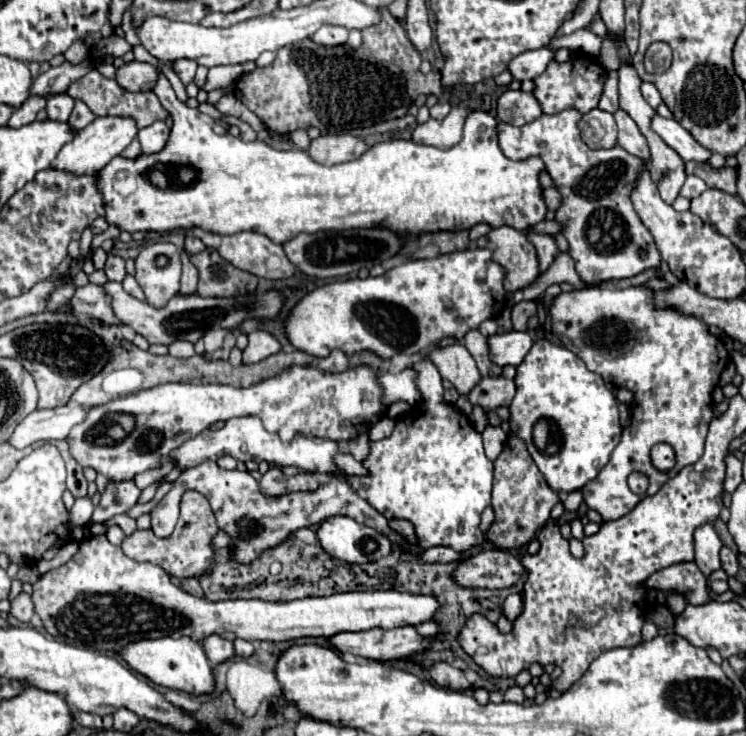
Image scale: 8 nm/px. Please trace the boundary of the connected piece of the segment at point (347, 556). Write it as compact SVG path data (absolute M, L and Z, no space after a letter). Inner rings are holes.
M330 516L316 530L324 552L350 564L376 562L392 552L390 540L380 532L350 520L348 516Z

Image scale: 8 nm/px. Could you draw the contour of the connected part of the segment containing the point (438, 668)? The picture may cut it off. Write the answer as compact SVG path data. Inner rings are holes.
M438 662L438 664L432 664L428 668L428 674L432 676L432 680L442 686L442 688L450 688L450 690L468 690L472 684L468 682L468 678L464 676L462 670L446 664L446 662Z

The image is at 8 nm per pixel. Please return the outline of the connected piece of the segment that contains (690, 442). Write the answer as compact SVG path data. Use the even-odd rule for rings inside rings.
M634 286L626 290L618 288L582 288L560 292L550 304L550 320L552 334L556 334L562 342L564 336L570 340L572 350L580 356L592 372L598 372L606 382L618 388L628 388L634 392L632 420L628 428L622 432L620 444L614 448L610 462L602 468L602 472L586 484L584 502L588 508L600 512L602 520L618 520L628 514L642 498L632 494L626 488L626 478L630 472L642 472L650 478L650 486L646 496L652 496L660 490L664 482L676 476L684 466L694 464L704 450L704 438L708 432L708 424L712 420L712 390L718 384L720 372L728 364L728 350L724 344L708 332L708 326L696 318L688 318L678 314L676 310L656 310L654 308L654 290L644 286ZM666 442L676 452L676 464L668 472L660 472L654 468L650 460L650 450L654 444Z

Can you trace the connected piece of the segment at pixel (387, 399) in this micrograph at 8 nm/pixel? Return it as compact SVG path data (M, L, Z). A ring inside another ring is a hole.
M406 368L398 374L380 374L378 384L382 388L384 410L398 400L408 402L410 406L416 406L422 402L422 396L416 388L416 370L414 368Z

